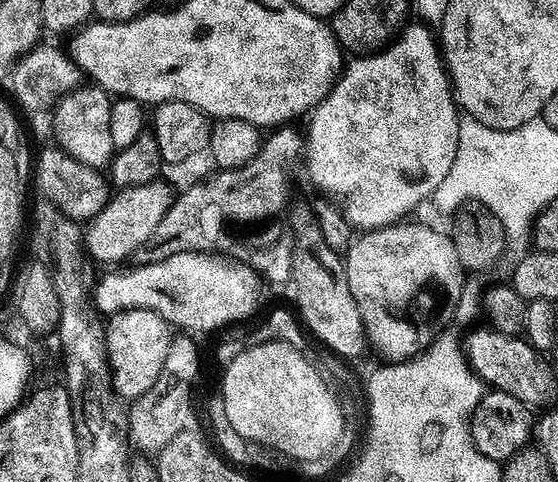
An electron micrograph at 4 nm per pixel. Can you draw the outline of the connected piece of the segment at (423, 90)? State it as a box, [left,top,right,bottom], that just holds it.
[306,25,462,231]

